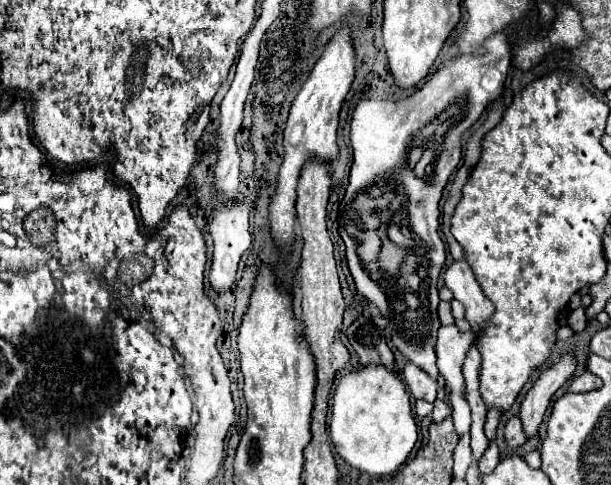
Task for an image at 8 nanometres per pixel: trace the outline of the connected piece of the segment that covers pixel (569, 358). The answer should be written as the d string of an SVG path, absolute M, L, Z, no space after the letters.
M563 353L557 361L553 361L551 367L541 371L537 381L533 383L533 387L525 395L525 399L521 403L519 417L523 421L523 427L525 427L525 433L527 433L529 439L537 435L537 429L539 429L539 425L543 421L547 405L551 403L557 389L567 379L571 379L575 369L577 369L575 353Z

